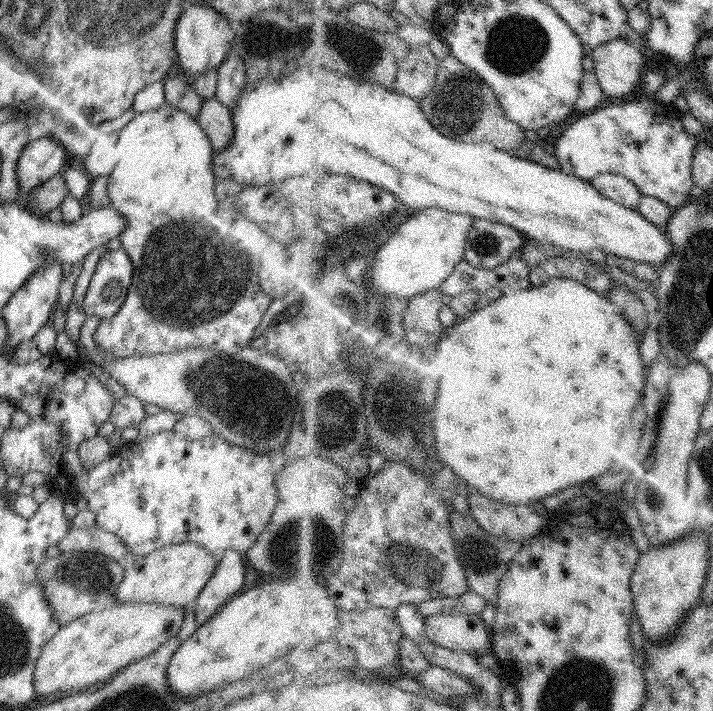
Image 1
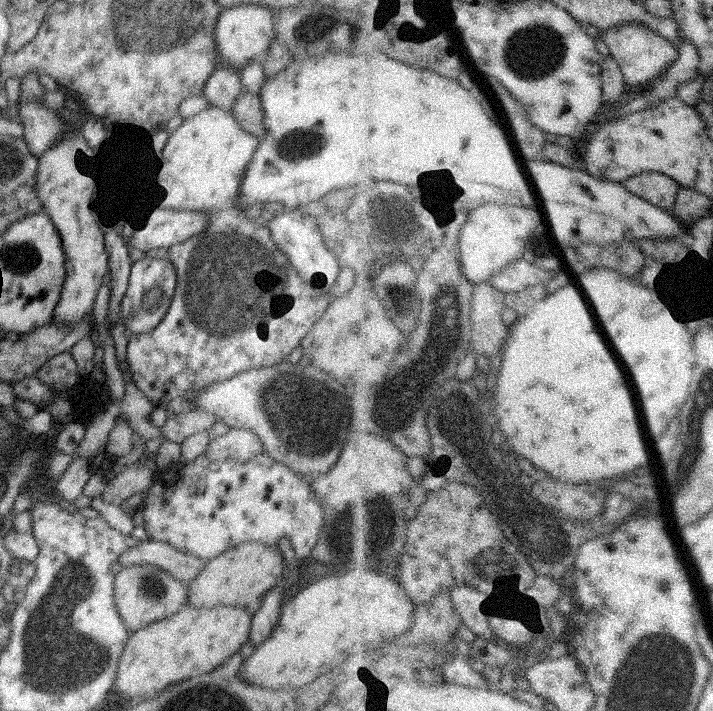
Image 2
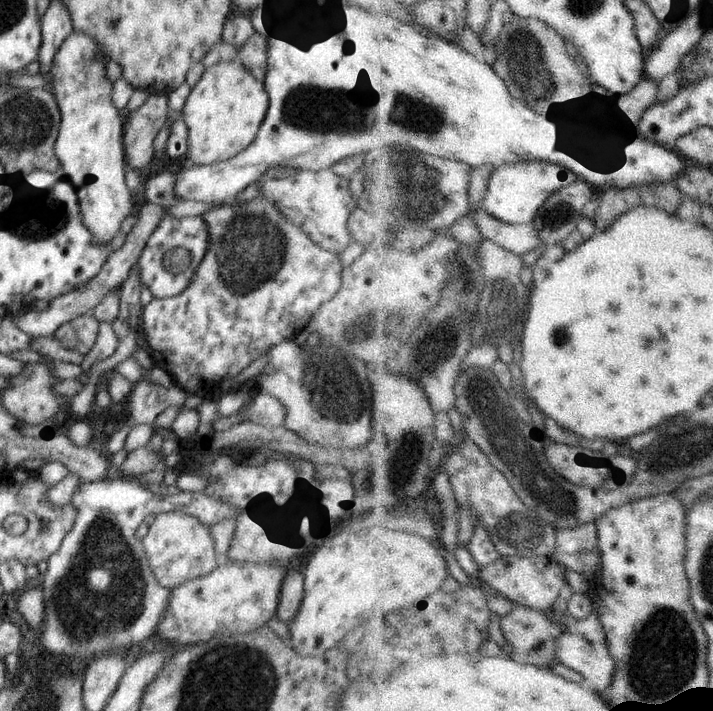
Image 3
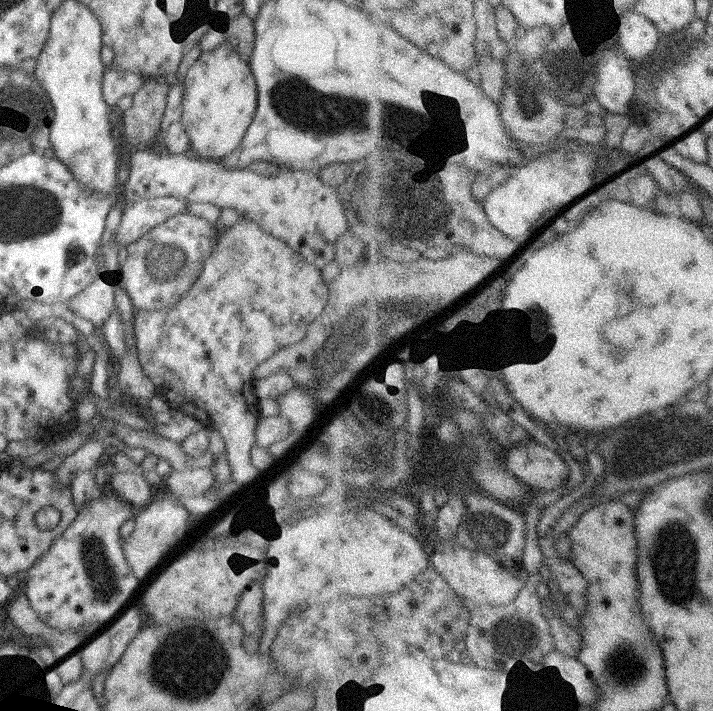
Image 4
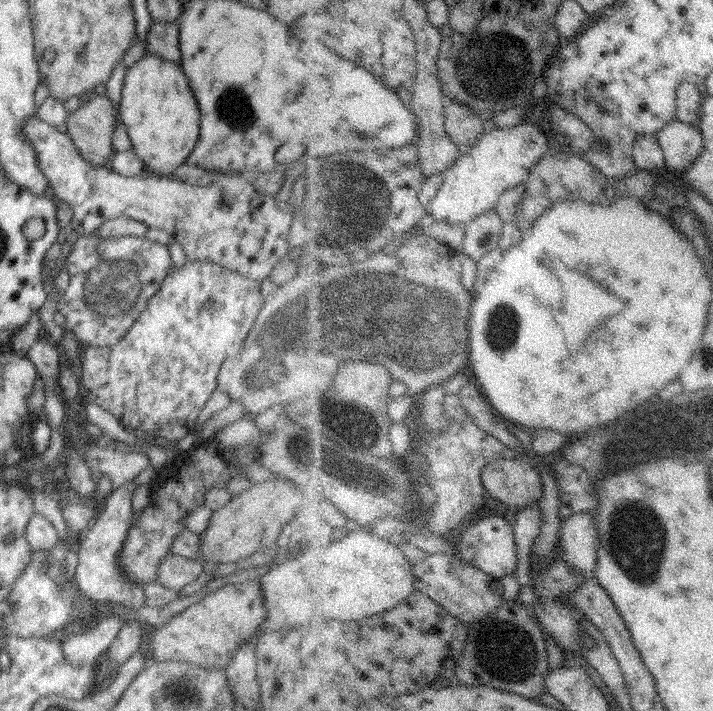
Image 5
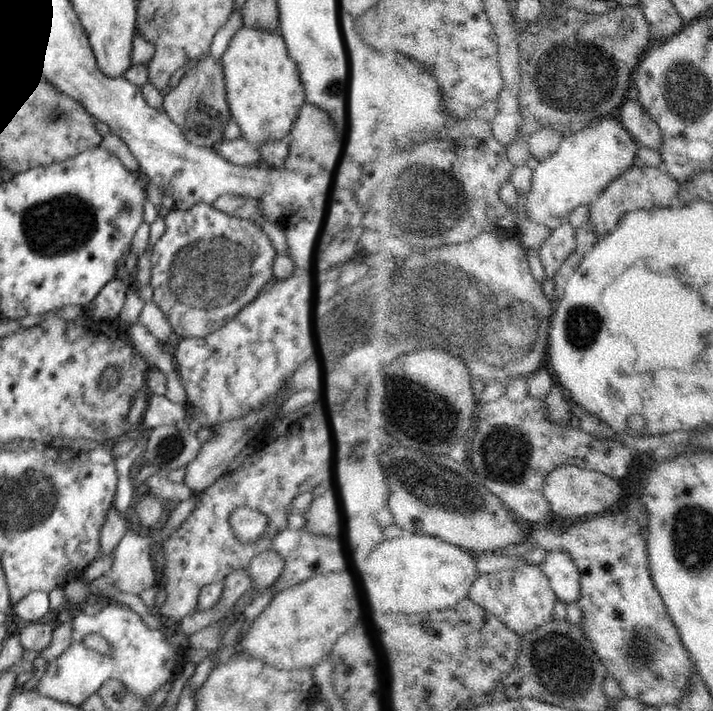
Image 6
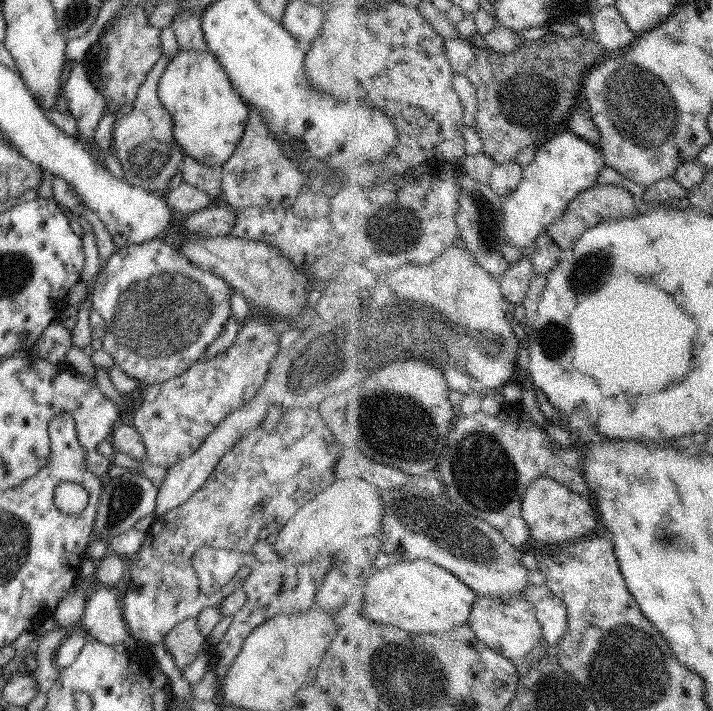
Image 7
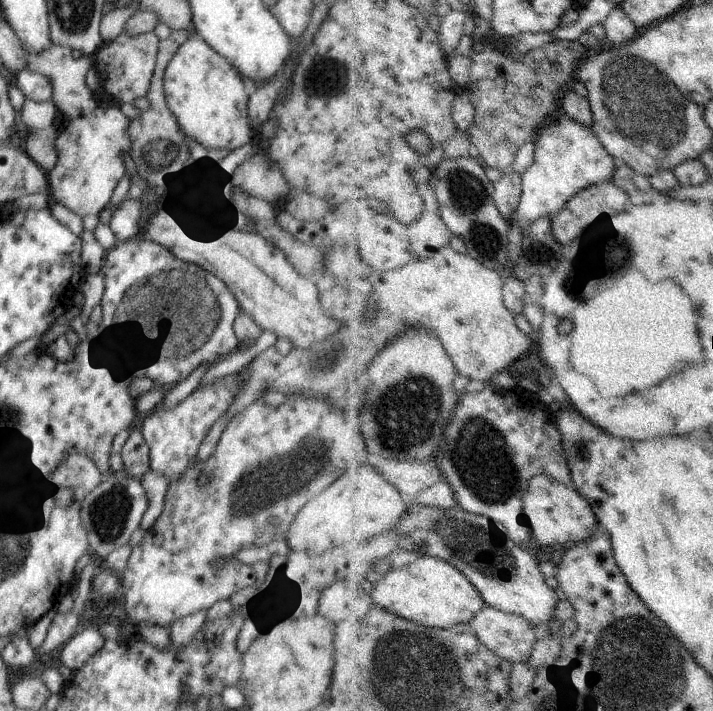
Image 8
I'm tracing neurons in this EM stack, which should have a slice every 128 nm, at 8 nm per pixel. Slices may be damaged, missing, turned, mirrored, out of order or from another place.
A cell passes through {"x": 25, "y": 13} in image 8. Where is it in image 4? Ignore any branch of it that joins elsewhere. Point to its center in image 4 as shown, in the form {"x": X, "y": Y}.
{"x": 70, "y": 68}

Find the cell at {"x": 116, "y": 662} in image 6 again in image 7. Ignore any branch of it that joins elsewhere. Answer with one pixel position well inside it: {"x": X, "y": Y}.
{"x": 130, "y": 696}

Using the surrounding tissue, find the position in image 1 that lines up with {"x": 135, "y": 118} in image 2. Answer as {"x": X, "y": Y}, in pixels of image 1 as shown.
{"x": 90, "y": 103}

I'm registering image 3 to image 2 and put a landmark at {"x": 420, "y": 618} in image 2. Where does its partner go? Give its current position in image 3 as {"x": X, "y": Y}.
{"x": 437, "y": 580}

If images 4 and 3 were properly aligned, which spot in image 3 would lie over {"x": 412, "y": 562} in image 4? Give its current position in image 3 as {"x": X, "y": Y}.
{"x": 452, "y": 569}

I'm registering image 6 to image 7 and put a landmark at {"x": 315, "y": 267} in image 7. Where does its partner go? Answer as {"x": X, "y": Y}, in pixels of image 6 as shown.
{"x": 344, "y": 235}

